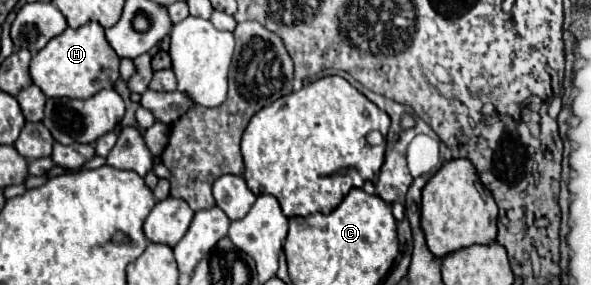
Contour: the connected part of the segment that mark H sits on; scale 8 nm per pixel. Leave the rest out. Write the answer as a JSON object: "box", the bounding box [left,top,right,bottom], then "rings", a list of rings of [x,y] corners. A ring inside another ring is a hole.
{"box":[31,22,119,98],"rings":[[[87,22],[79,28],[67,28],[51,38],[31,60],[31,78],[49,98],[91,98],[103,88],[113,88],[119,78],[119,58],[113,54],[99,22]]]}

